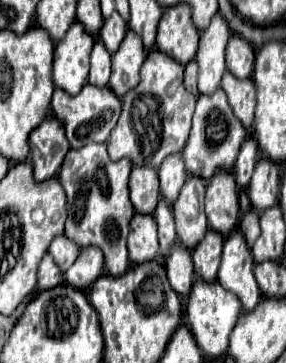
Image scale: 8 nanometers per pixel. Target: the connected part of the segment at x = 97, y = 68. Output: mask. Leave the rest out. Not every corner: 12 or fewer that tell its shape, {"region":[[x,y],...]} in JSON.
{"region":[[102,41],[90,59],[90,85],[108,85],[110,59]]}

